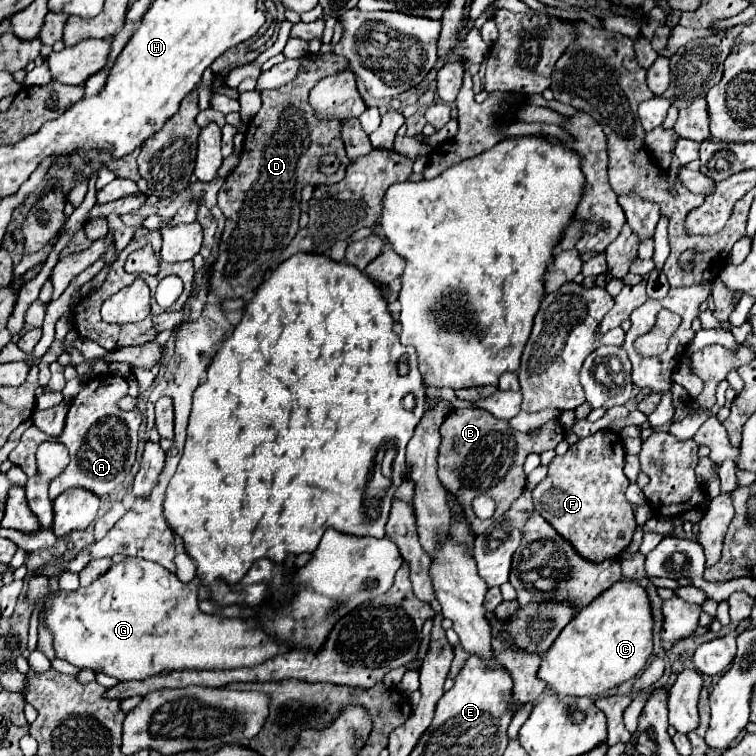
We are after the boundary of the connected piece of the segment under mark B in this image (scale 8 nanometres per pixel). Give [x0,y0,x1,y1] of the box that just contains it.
[438,409,566,535]

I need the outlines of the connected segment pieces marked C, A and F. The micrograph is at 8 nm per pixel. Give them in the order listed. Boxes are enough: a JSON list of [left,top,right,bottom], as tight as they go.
[[538,581,652,697],[50,375,142,501],[532,431,636,563]]

